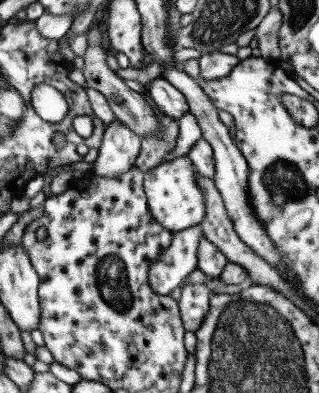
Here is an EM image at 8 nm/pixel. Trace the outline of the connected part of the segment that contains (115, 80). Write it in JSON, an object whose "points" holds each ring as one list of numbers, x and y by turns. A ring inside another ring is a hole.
{"points":[[91,25,86,34,88,47,84,54,84,67,82,68,86,79,86,87,97,89,97,91,103,93,118,121,132,129,141,139,143,136,156,134,162,127,160,127,160,123,156,118,156,113,145,101,144,94,129,88,123,81,123,78,117,76,115,70,107,66,107,56,109,53,101,45,103,31,101,31,99,26]]}

